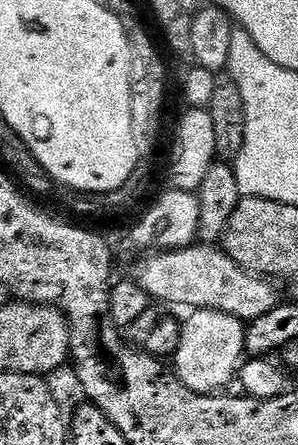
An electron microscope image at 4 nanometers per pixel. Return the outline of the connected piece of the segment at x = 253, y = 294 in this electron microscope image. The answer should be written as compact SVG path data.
M193 245L180 250L161 250L159 253L149 254L149 259L144 259L140 263L138 284L153 300L161 299L164 303L177 303L180 307L197 311L230 313L245 321L263 317L281 302L282 295L276 292L277 284L271 278L258 275L255 271L247 271L243 263L233 259L223 250L220 252L215 251L216 249L212 245Z

